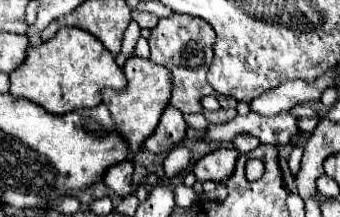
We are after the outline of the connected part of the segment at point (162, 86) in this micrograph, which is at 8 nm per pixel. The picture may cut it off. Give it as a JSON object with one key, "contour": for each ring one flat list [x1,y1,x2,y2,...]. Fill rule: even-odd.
{"contour":[[130,58,124,66,128,76,128,86,124,90,102,90,104,104,110,108,110,114,124,138,128,138,128,152,130,158,138,152,144,140,154,132,160,122,164,108,168,106,168,98,172,92,172,74,146,58],[136,60,136,62,134,62]]}

